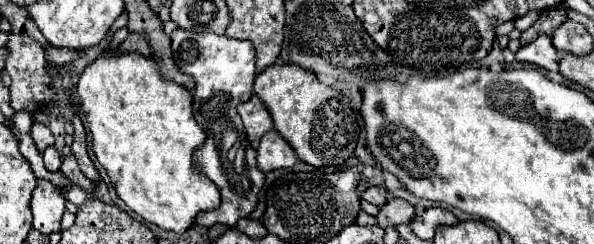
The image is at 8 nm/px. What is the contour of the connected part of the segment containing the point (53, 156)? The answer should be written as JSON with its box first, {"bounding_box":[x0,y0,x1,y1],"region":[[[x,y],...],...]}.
{"bounding_box":[44,146,60,170],"region":[[[46,146],[44,150],[44,164],[48,170],[60,170],[60,154],[54,146]]]}

